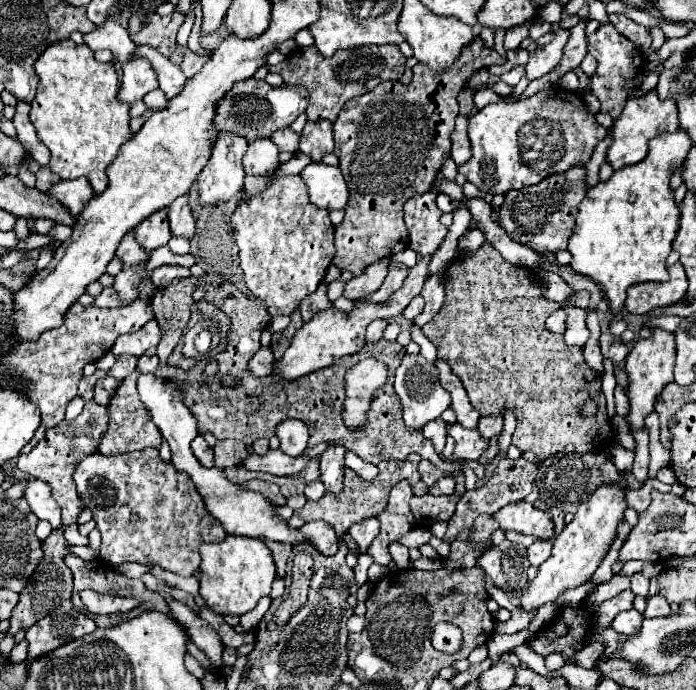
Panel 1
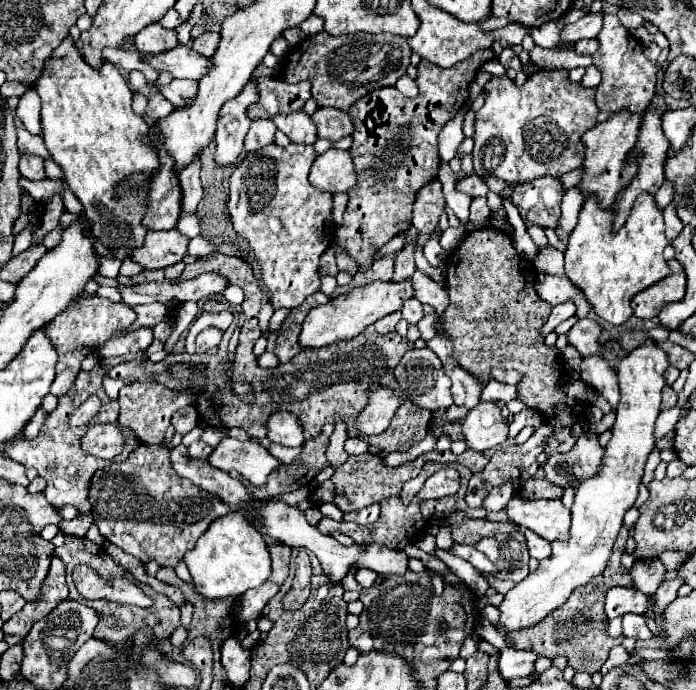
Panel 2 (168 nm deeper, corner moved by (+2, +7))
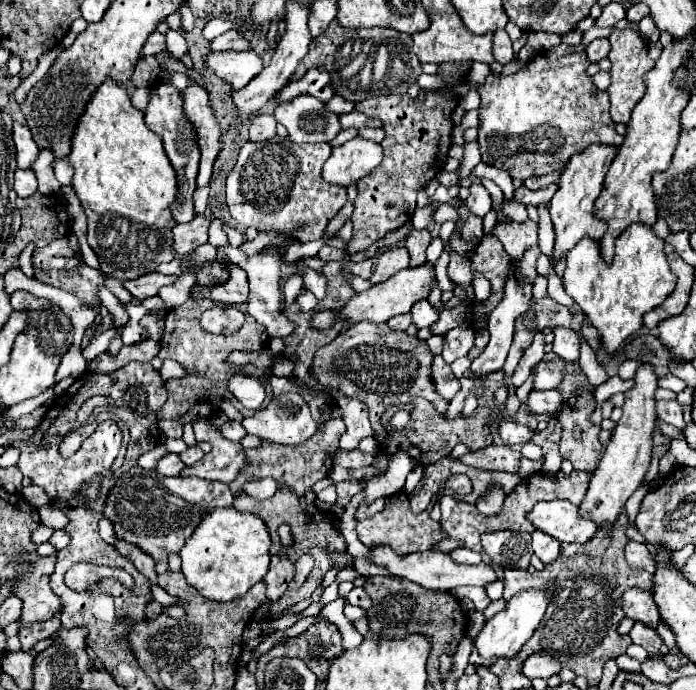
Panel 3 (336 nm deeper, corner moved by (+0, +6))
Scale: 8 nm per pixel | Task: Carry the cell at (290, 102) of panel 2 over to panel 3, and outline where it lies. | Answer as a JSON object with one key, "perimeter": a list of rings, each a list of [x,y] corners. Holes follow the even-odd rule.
{"perimeter":[[[312,67],[302,79],[298,81],[290,81],[276,97],[276,103],[284,103],[284,101],[292,101],[292,97],[298,95],[314,95],[320,101],[330,101],[336,93],[330,81],[330,73],[324,67]]]}

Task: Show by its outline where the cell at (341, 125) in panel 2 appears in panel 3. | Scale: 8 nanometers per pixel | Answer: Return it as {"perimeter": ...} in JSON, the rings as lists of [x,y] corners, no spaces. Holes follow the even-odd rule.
{"perimeter":[[[352,111],[348,115],[340,115],[340,123],[342,123],[342,129],[348,129],[348,127],[356,127],[356,129],[362,129],[362,127],[382,127],[380,119],[366,117],[360,111]]]}

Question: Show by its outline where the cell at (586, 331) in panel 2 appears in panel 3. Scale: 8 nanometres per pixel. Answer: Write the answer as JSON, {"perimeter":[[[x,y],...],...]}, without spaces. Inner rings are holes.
{"perimeter":[[[554,327],[554,343],[552,343],[552,351],[564,359],[564,361],[576,361],[578,359],[578,349],[580,349],[580,339],[578,335],[568,329],[568,327]]]}

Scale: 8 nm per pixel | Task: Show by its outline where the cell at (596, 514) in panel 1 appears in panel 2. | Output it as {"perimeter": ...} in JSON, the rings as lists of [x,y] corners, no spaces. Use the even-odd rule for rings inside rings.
{"perimeter":[[[648,338],[634,348],[616,366],[620,382],[620,404],[616,422],[612,426],[612,440],[608,442],[602,458],[602,468],[590,480],[576,488],[572,504],[572,526],[568,540],[554,540],[552,554],[540,560],[538,568],[518,582],[500,604],[500,624],[506,630],[526,628],[542,620],[548,612],[562,606],[566,598],[578,588],[588,584],[606,568],[612,544],[622,528],[622,518],[638,498],[638,484],[644,474],[644,464],[654,448],[654,422],[660,414],[660,392],[664,388],[664,370],[668,368],[668,354],[656,340]]]}

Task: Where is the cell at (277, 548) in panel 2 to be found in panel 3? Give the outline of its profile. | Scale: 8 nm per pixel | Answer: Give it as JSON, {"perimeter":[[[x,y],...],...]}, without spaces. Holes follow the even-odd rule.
{"perimeter":[[[272,555],[270,569],[264,575],[264,579],[262,579],[266,583],[266,597],[270,601],[278,601],[292,579],[294,579],[294,565],[292,565],[292,561],[288,561],[286,557]]]}

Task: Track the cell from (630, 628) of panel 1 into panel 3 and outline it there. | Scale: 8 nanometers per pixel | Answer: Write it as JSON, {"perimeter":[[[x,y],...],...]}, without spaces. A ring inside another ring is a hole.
{"perimeter":[[[636,623],[636,625],[632,627],[632,631],[630,631],[630,637],[632,637],[632,643],[642,645],[650,655],[658,655],[658,653],[660,653],[662,637],[660,637],[654,629],[648,629],[646,625]]]}

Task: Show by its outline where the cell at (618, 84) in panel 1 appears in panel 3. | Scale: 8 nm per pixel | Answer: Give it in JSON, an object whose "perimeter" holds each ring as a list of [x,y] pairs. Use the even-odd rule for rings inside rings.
{"perimeter":[[[622,29],[622,31],[614,31],[610,35],[610,43],[612,43],[612,51],[608,55],[608,59],[612,61],[612,85],[608,87],[608,95],[610,95],[610,115],[614,119],[614,123],[628,123],[630,121],[630,113],[634,109],[634,105],[642,99],[644,95],[644,75],[654,67],[654,61],[648,57],[648,47],[640,35],[640,31],[634,29]]]}

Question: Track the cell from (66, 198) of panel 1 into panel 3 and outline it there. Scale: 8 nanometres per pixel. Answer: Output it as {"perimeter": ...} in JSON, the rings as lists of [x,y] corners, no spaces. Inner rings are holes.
{"perimeter":[[[16,169],[14,171],[14,191],[18,197],[30,197],[38,189],[34,171],[30,169]]]}

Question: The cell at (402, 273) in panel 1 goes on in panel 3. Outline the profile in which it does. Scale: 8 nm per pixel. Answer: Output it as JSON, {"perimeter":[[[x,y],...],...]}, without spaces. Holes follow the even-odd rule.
{"perimeter":[[[412,229],[410,231],[410,235],[406,239],[406,249],[410,253],[410,259],[412,259],[410,265],[412,267],[424,265],[424,261],[426,261],[426,247],[430,245],[430,241],[432,241],[432,235],[430,235],[428,229],[422,229],[422,231]]]}

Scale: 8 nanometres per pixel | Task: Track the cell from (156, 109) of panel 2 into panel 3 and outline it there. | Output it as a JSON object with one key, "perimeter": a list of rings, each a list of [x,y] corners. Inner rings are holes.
{"perimeter":[[[156,81],[150,87],[150,101],[144,111],[144,119],[148,129],[158,133],[162,137],[166,155],[176,169],[178,175],[178,203],[172,207],[172,215],[176,223],[188,223],[196,217],[194,213],[194,203],[192,203],[192,193],[196,189],[196,175],[198,175],[198,163],[200,163],[200,149],[198,149],[198,135],[192,127],[192,123],[186,119],[184,113],[184,101],[182,101],[182,91],[176,89],[172,83],[162,83]]]}

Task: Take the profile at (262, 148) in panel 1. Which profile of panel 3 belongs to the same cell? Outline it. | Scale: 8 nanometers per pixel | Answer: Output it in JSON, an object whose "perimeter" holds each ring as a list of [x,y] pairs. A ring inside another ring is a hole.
{"perimeter":[[[256,115],[250,121],[250,139],[252,141],[268,141],[276,135],[276,119],[274,115]]]}

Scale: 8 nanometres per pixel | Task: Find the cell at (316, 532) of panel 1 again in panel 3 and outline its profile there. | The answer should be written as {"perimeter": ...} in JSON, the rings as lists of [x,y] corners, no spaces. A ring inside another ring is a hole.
{"perimeter":[[[396,493],[392,497],[386,497],[386,507],[384,511],[376,513],[374,517],[368,517],[364,521],[358,523],[356,527],[360,541],[366,547],[374,547],[374,545],[388,545],[392,547],[394,553],[398,553],[400,557],[408,555],[408,553],[416,553],[416,551],[428,551],[432,549],[438,541],[446,539],[448,535],[442,531],[442,527],[438,523],[434,523],[430,519],[430,509],[422,511],[422,513],[412,513],[410,509],[410,501],[404,493]]]}

